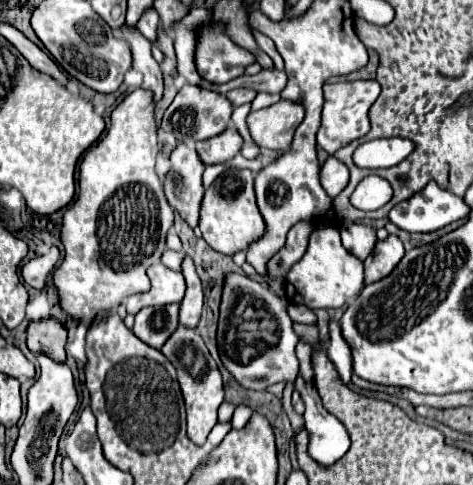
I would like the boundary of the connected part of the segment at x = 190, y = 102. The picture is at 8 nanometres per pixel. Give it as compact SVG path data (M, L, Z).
M184 84L180 88L180 92L176 94L174 102L168 106L168 110L164 112L162 118L162 130L170 132L176 136L176 140L206 140L210 136L216 136L220 132L224 132L230 124L230 116L232 116L232 104L226 96L214 92L214 90L206 90L200 86L192 86L192 84Z

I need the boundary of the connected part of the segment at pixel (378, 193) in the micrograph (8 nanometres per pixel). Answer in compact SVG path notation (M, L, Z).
M366 176L354 190L352 206L358 210L378 210L392 198L390 184L380 176Z

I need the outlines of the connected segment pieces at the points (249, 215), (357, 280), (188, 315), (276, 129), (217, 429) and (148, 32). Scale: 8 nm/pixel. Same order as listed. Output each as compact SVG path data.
M228 168L224 170L212 186L204 192L200 210L200 232L202 238L216 250L232 256L238 250L246 250L250 242L262 236L262 216L254 198L254 176L250 170Z
M330 226L324 230L314 230L310 234L310 244L300 262L296 262L286 278L286 296L294 304L306 304L310 310L316 308L340 308L348 304L364 288L362 262L346 248L342 248L338 228Z
M186 256L182 260L182 274L186 278L186 296L180 304L180 322L186 326L196 326L200 320L200 312L202 312L202 286L200 286L200 278L196 274L194 262L190 256Z
M280 100L270 108L250 112L248 128L260 148L288 150L296 128L302 124L306 110L296 100Z
M216 424L214 428L212 428L212 432L210 432L210 436L208 436L208 444L212 446L212 448L216 448L222 440L224 440L224 436L230 432L230 424Z
M148 8L140 20L138 20L138 30L148 38L148 40L156 40L156 26L158 26L158 12L154 8Z

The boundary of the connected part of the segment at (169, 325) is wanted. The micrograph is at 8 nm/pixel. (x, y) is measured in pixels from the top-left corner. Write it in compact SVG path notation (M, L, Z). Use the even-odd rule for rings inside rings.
M168 304L156 308L142 308L136 314L132 332L142 342L160 350L176 326L178 326L178 304Z

